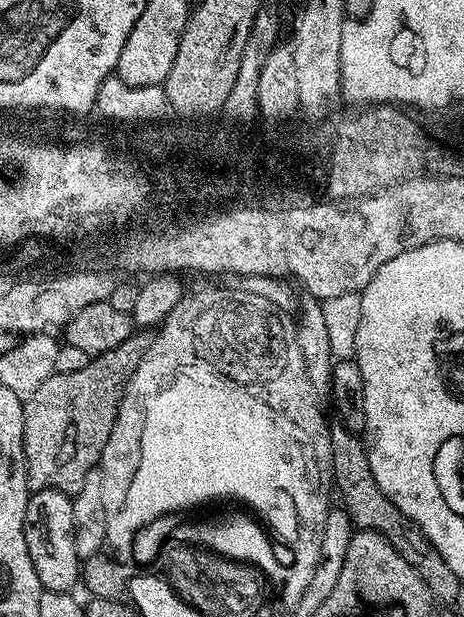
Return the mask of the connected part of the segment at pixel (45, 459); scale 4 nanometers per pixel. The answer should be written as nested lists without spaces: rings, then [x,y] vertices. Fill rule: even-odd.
[[[134,332],[111,352],[94,354],[87,368],[79,372],[54,373],[23,405],[23,452],[33,490],[58,490],[70,496],[83,488],[85,477],[100,463],[107,436],[115,424],[125,385],[131,380],[151,338],[148,333]]]

